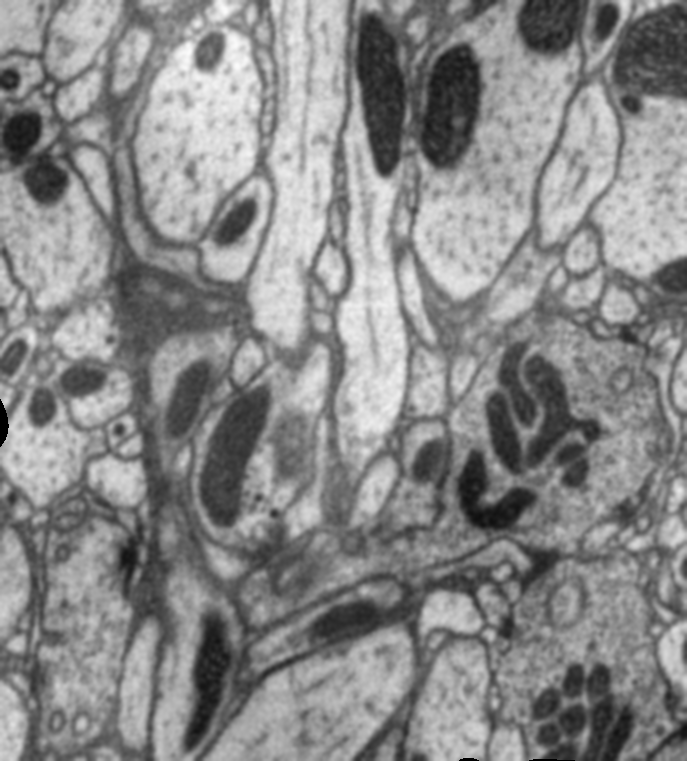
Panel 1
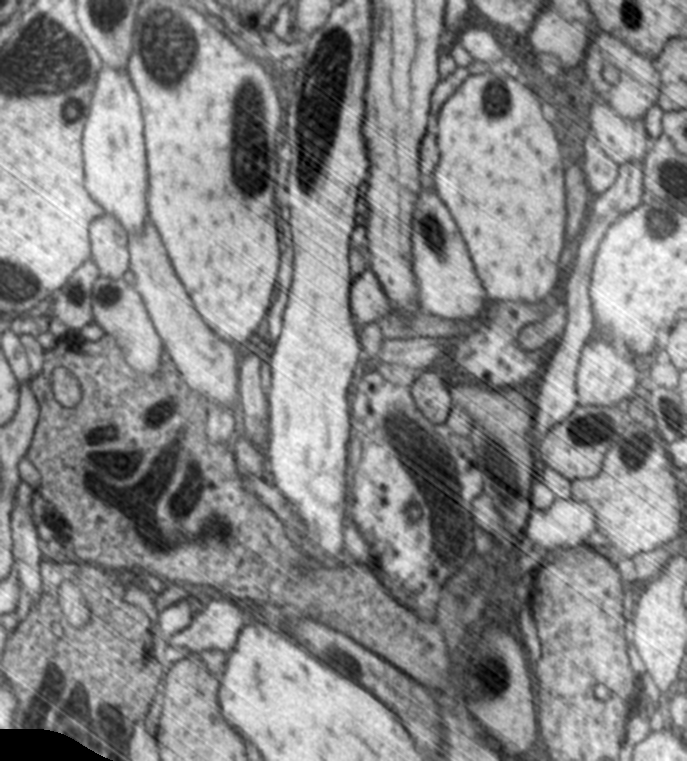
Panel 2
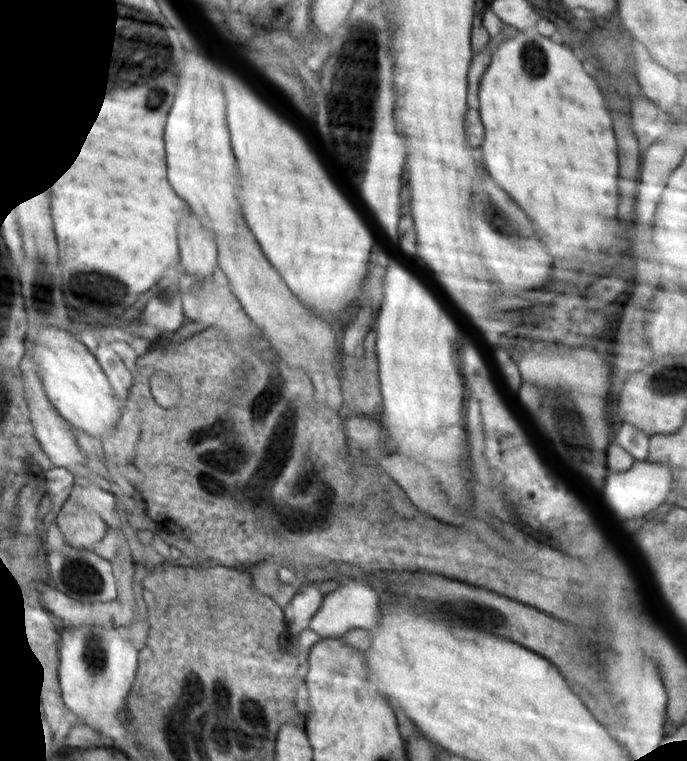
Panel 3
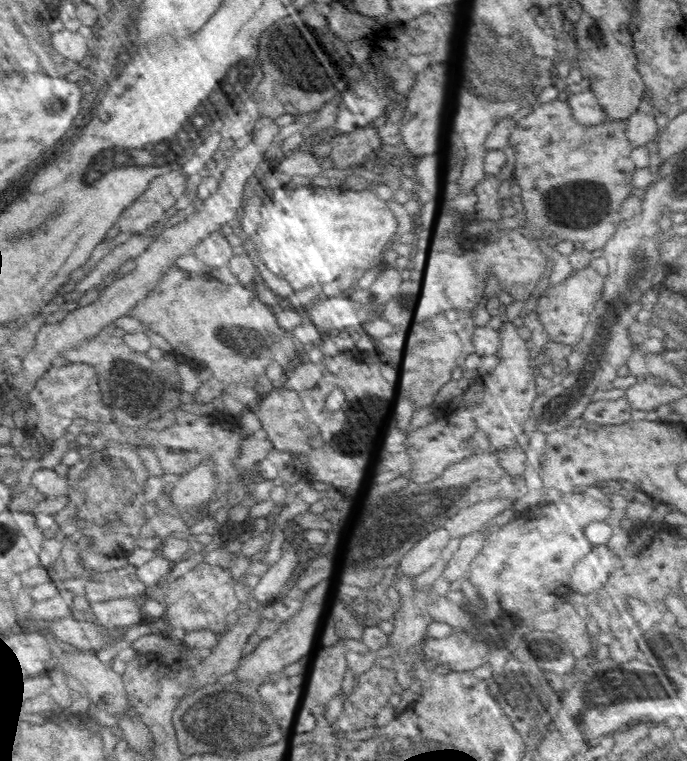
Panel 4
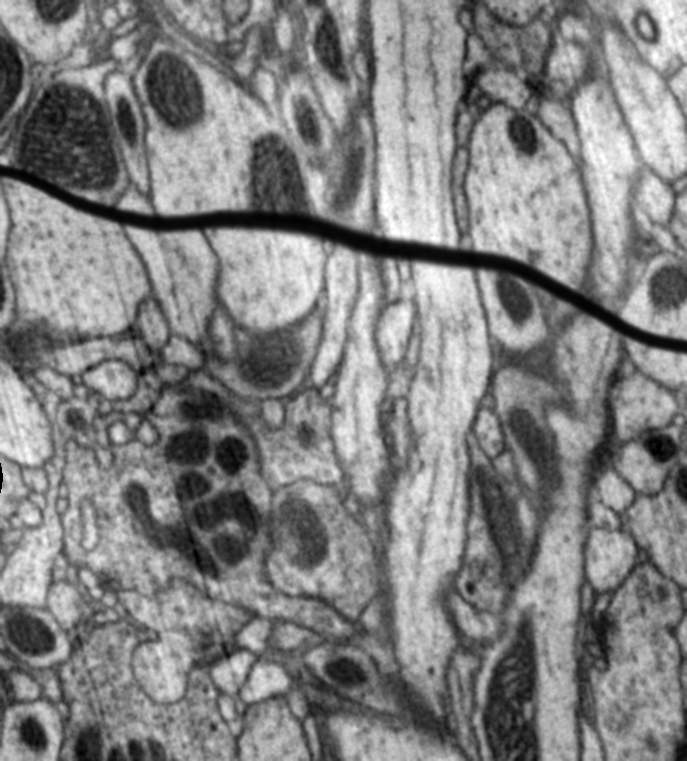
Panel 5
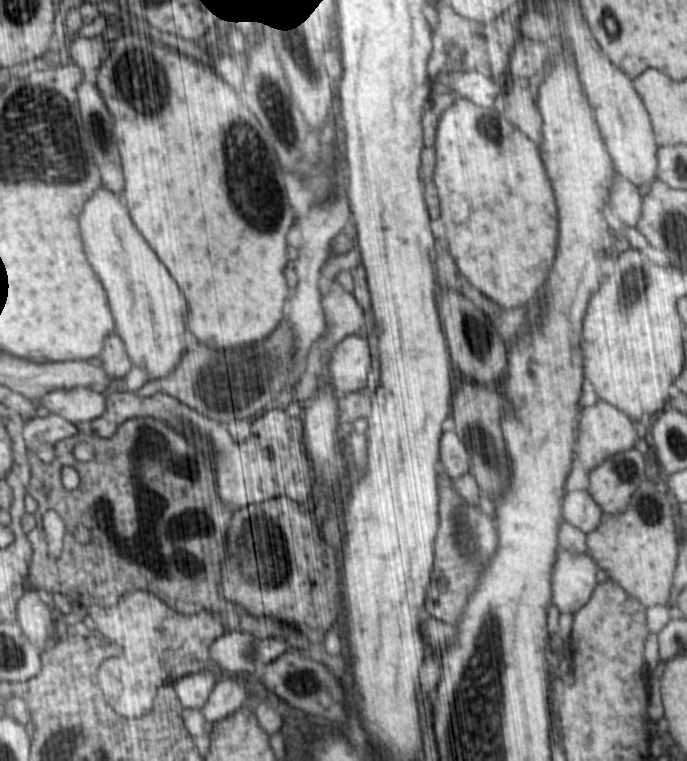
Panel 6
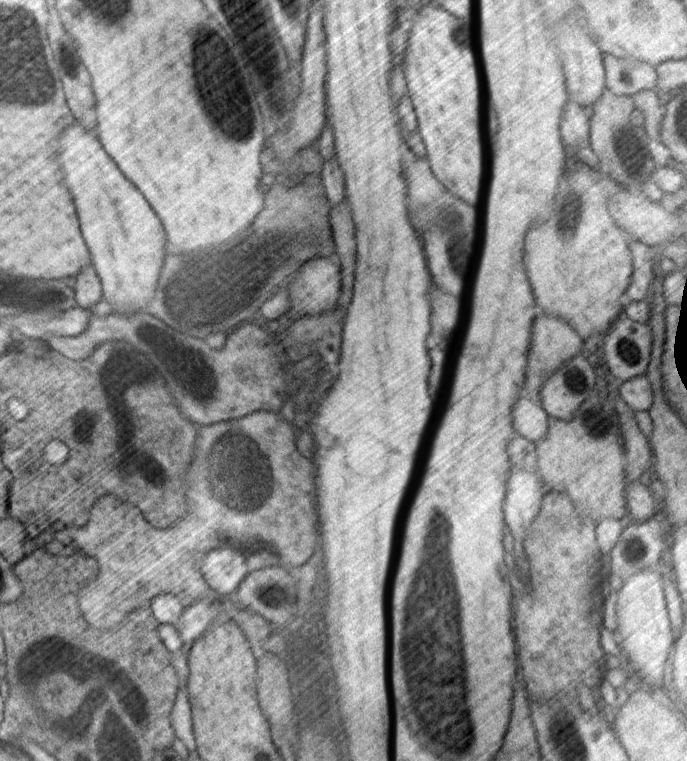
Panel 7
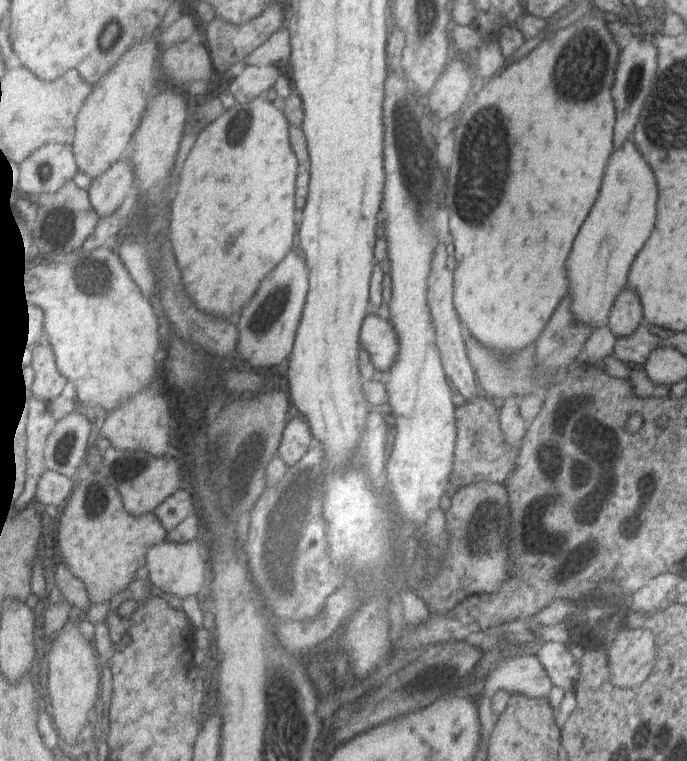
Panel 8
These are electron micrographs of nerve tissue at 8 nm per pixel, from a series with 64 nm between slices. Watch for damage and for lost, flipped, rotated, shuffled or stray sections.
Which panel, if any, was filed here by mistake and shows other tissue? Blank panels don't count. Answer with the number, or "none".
4

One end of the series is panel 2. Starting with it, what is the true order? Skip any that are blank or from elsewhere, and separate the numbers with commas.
2, 3, 1, 8, 5, 6, 7

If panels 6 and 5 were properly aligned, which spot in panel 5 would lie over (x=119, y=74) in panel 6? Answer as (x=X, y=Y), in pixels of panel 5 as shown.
(x=151, y=77)

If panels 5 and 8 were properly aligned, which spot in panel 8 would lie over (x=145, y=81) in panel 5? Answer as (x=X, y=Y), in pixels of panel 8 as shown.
(x=611, y=51)

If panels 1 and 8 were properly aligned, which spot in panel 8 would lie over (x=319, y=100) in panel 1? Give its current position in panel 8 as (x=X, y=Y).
(x=352, y=171)

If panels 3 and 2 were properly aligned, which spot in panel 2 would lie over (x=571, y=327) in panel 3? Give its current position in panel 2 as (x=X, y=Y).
(x=501, y=365)

